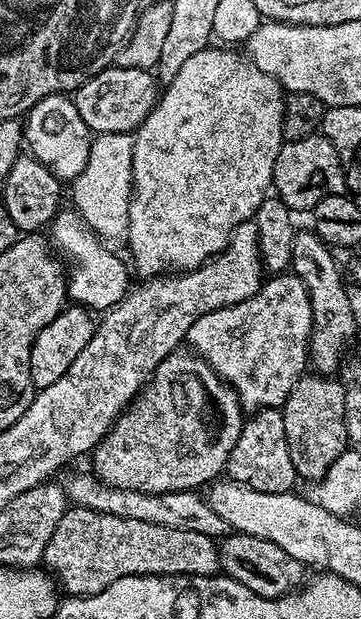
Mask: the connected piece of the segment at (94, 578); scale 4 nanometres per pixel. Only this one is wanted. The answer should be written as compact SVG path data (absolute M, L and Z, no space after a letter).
M79 505L69 506L65 511L62 521L58 521L58 525L54 529L50 541L44 550L42 560L43 566L47 568L53 579L61 588L68 590L67 594L72 597L81 595L93 595L94 593L102 593L102 589L106 589L106 585L114 585L114 581L118 581L122 577L130 577L131 575L214 575L220 571L220 548L217 540L213 536L206 533L190 533L190 529L166 529L166 525L154 525L150 521L134 521L134 517L114 517L110 513L102 513L94 509L86 509Z

